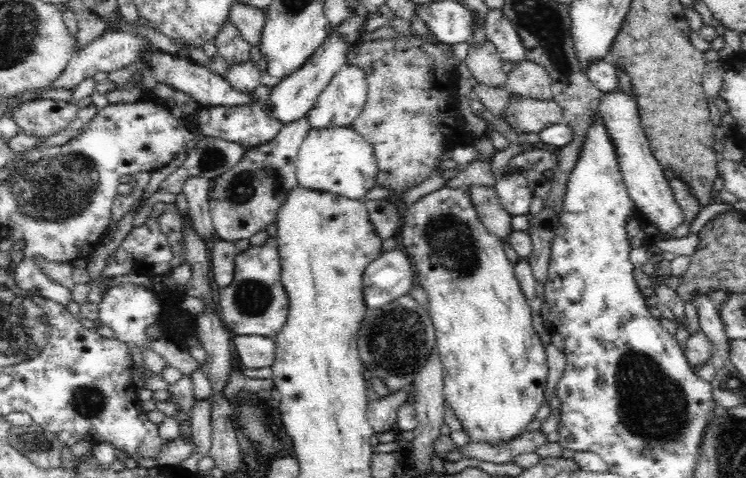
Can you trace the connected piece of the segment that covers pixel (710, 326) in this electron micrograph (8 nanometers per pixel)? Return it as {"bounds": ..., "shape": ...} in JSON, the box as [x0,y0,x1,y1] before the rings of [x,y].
{"bounds":[691,293,730,382],"shape":[[[696,293],[691,303],[698,311],[698,327],[712,343],[714,343],[714,354],[704,364],[693,371],[706,382],[711,382],[715,372],[718,372],[725,364],[730,364],[729,360],[729,338],[726,336],[724,323],[720,318],[720,312],[716,304],[702,293]]]}

